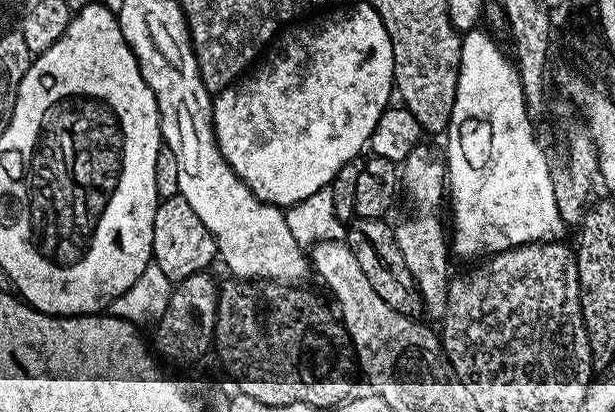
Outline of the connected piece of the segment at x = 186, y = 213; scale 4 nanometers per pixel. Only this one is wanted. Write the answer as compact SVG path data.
M180 197L165 199L155 207L151 257L154 265L159 266L161 272L165 272L165 276L169 276L172 284L194 274L204 273L208 269L207 265L216 261L215 238L209 232L209 228L201 224L197 212L189 208L189 200Z

